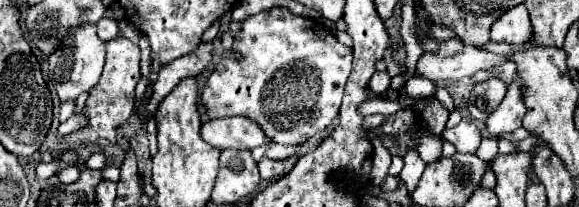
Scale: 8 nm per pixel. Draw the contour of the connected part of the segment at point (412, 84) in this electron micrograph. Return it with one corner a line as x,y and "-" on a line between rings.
410,77
406,81
406,87
404,87
400,97
404,97
404,95
406,97
434,97
436,89
438,87
432,81
428,81
428,79
414,79
414,77

